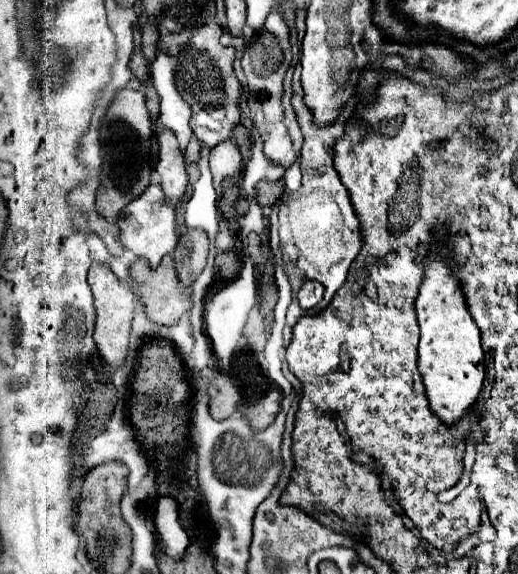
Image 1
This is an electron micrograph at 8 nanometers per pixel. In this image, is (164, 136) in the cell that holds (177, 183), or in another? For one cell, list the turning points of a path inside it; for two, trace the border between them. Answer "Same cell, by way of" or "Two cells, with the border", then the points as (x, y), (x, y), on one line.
Same cell, by way of (170, 160)

